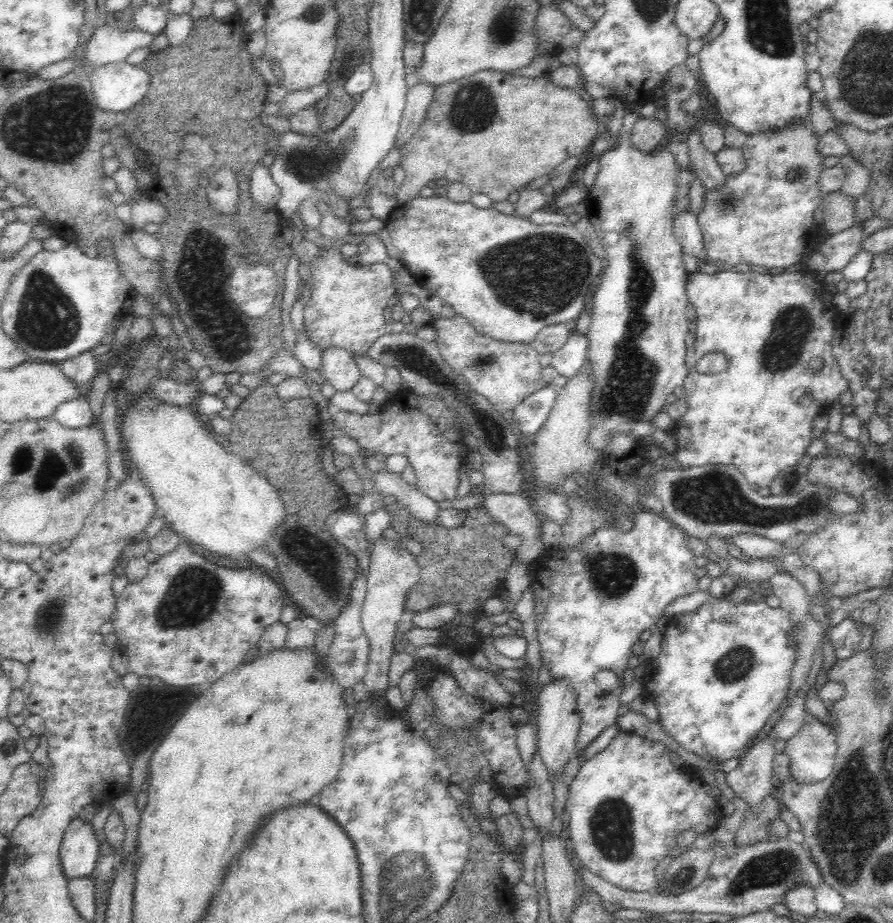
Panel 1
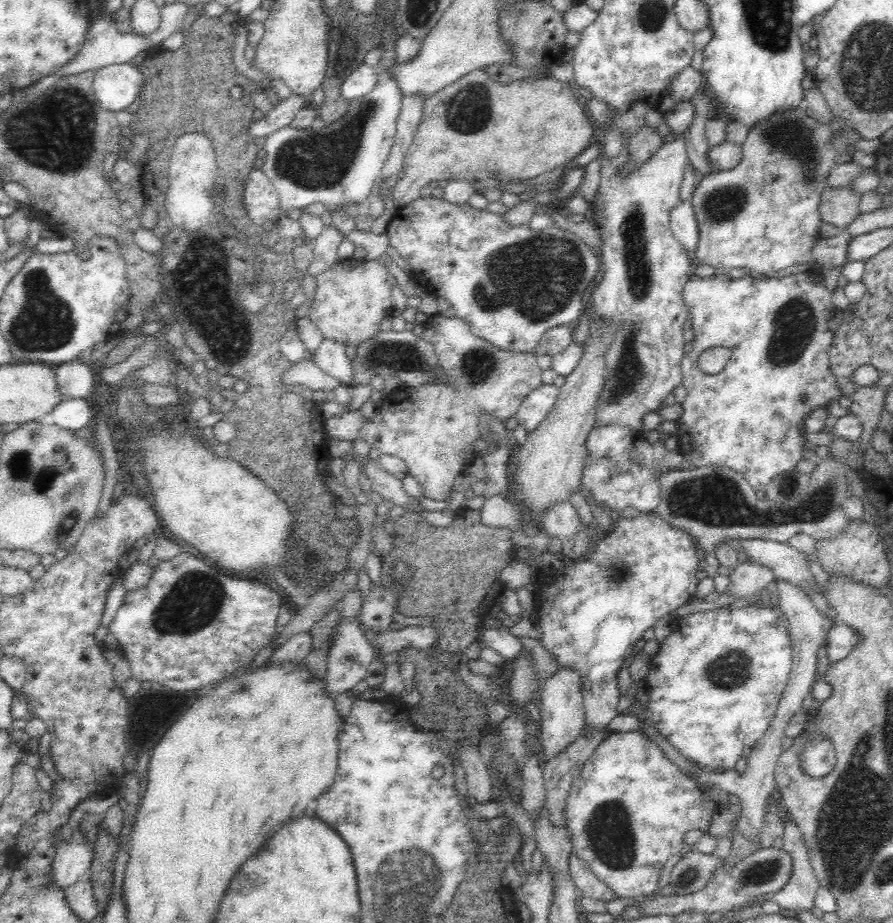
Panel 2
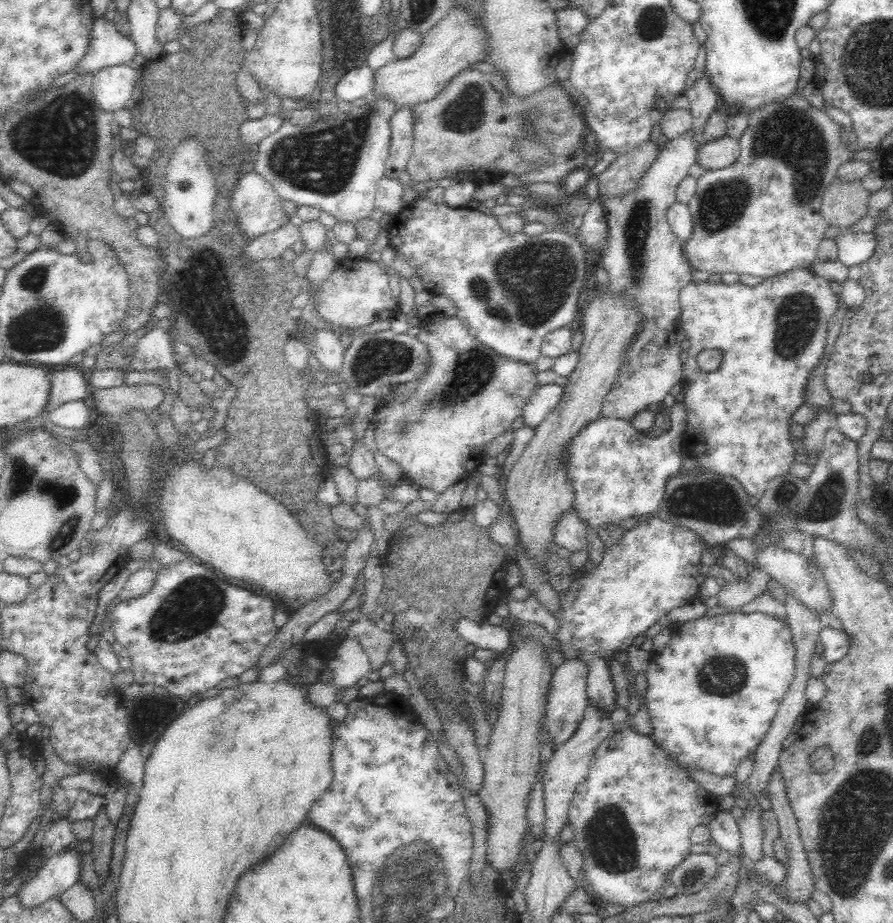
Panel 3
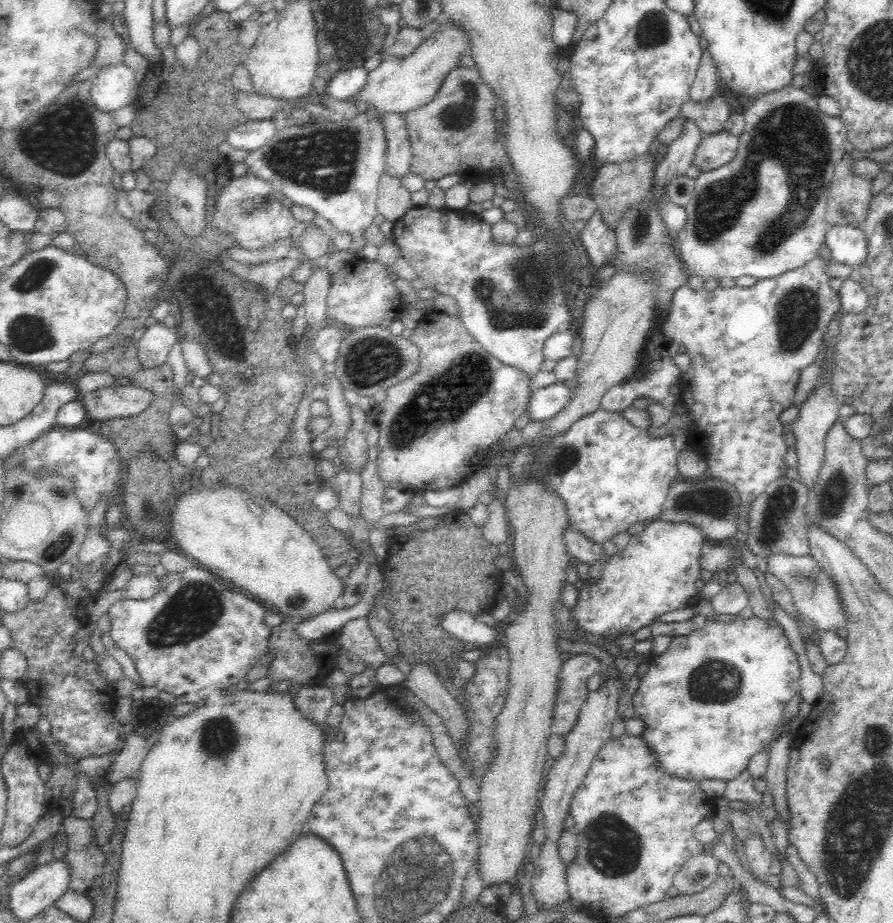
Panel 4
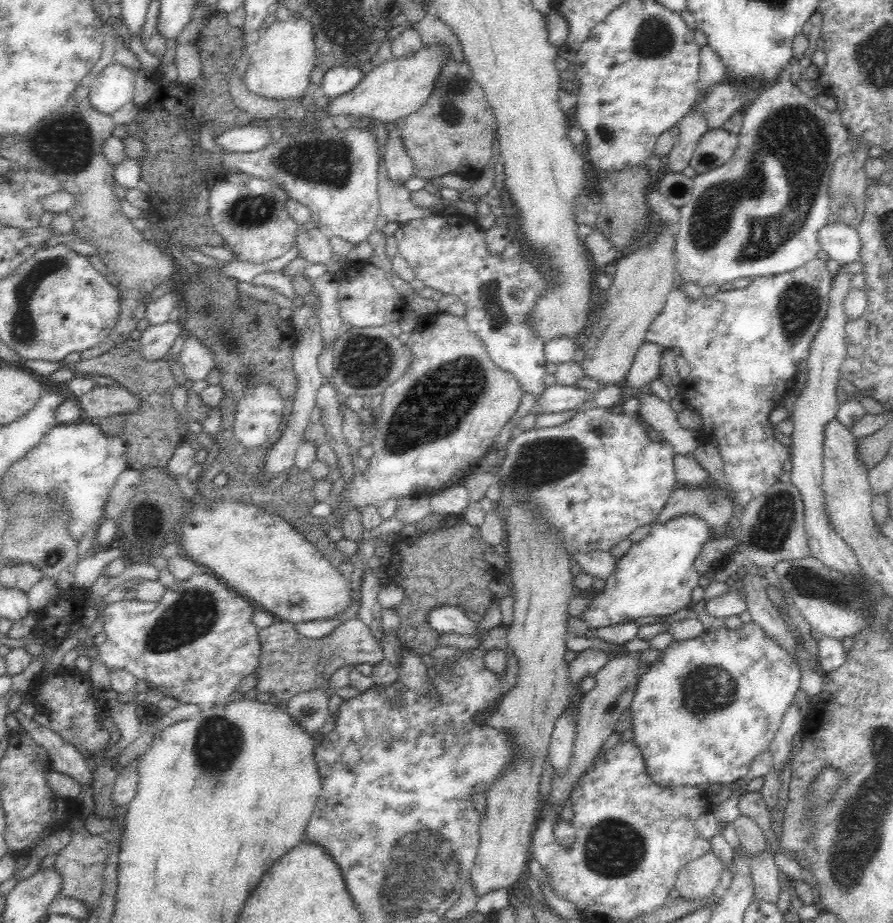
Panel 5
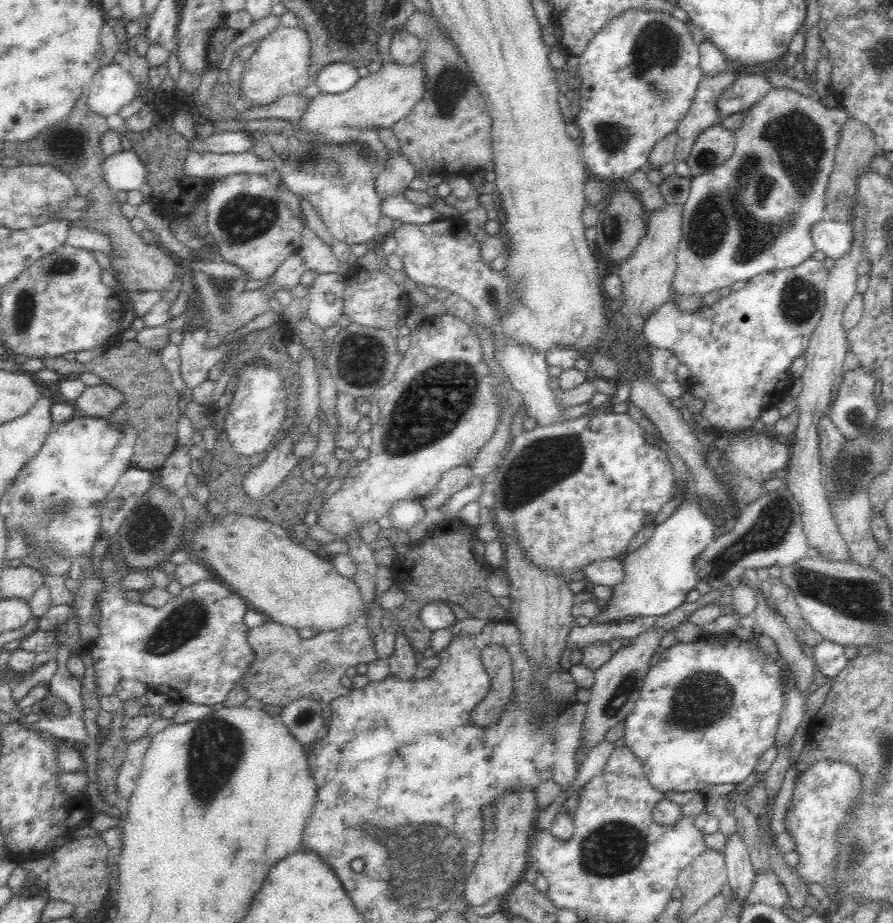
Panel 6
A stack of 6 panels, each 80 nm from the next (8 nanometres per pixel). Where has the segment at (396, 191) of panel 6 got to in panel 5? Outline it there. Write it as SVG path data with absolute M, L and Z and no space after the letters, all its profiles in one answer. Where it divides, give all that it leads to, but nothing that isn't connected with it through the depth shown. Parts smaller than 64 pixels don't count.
M386 123L388 140L382 146L384 166L387 169L387 176L390 181L404 185L414 176L414 166L410 155L404 149L404 143L400 139L400 129L394 123Z

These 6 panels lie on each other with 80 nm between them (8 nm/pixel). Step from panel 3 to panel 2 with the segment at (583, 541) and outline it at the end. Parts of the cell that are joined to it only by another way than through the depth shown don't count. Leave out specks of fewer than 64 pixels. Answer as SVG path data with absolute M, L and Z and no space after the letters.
M560 502L543 516L543 530L552 538L558 538L564 544L571 539L581 528L580 517L571 502Z

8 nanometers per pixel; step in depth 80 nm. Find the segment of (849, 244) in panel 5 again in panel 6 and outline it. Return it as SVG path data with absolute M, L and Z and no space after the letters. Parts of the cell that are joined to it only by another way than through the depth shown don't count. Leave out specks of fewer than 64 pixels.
M825 218L808 231L816 251L823 252L828 258L836 259L850 250L852 231L847 222Z

